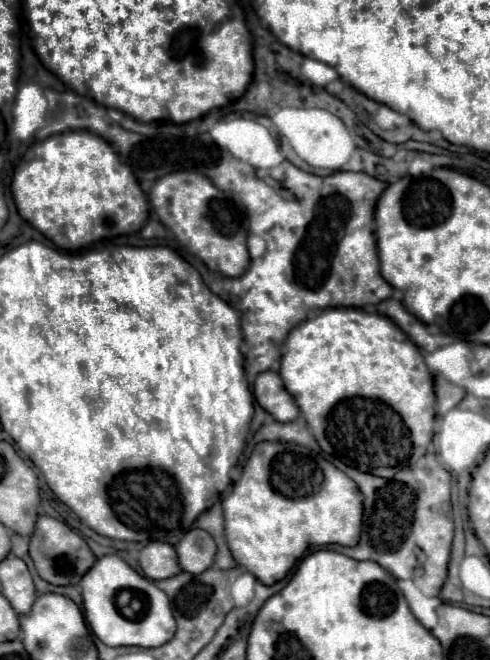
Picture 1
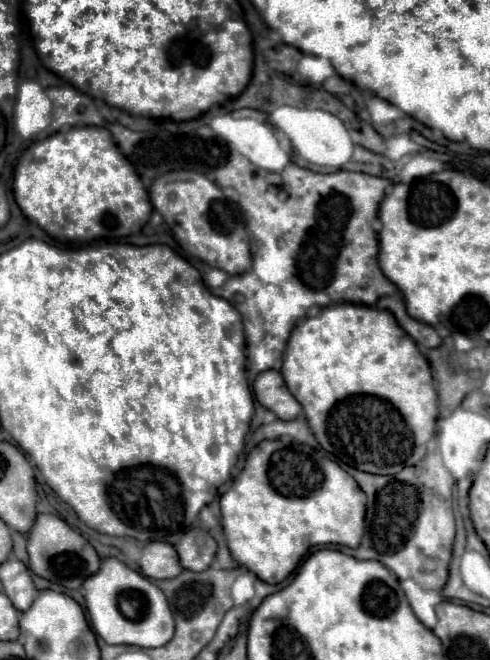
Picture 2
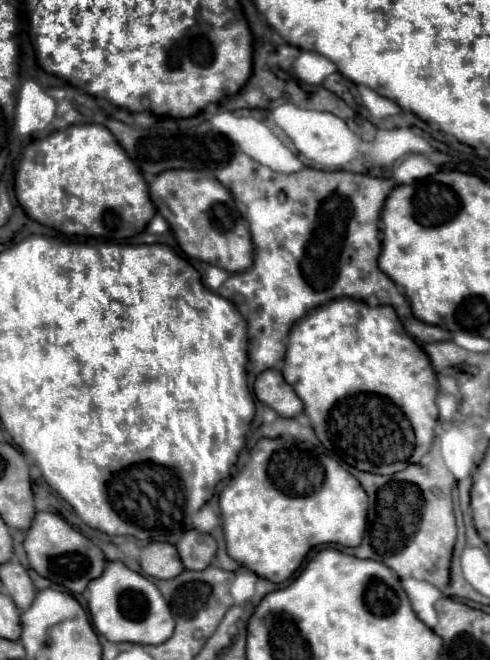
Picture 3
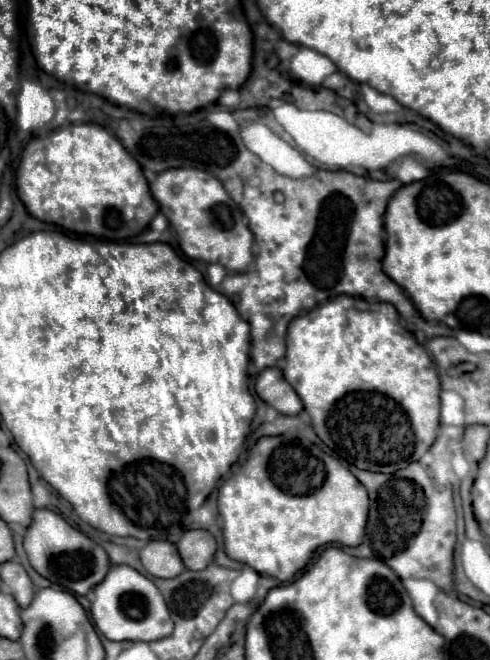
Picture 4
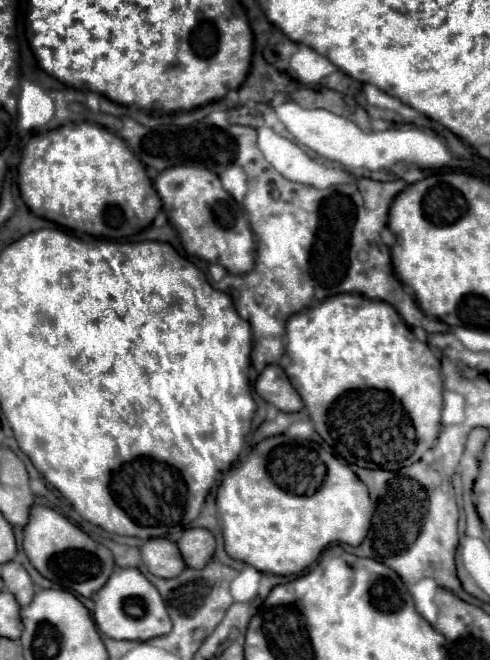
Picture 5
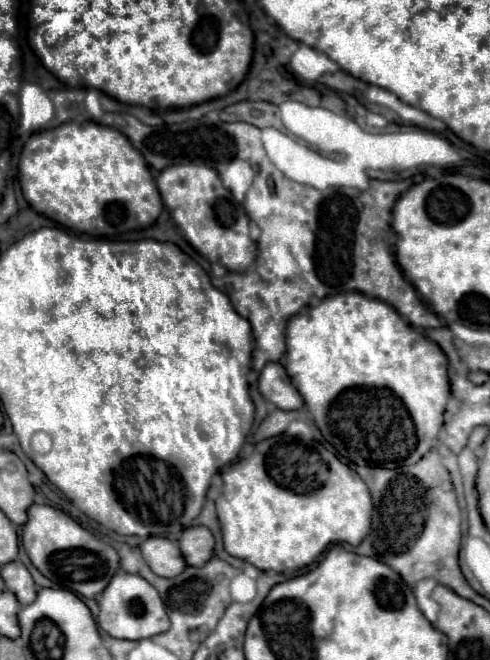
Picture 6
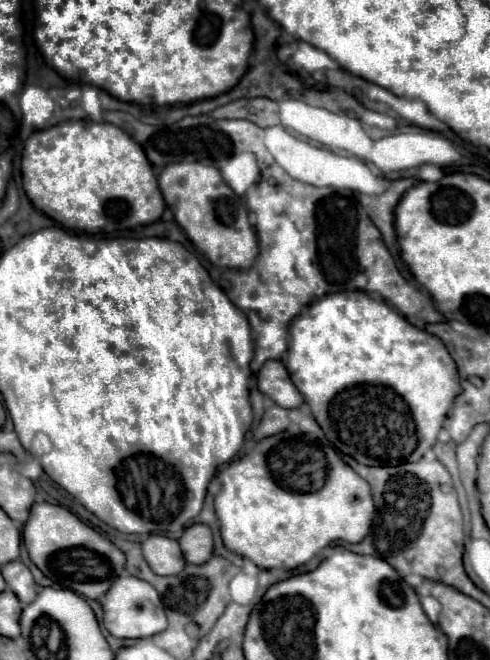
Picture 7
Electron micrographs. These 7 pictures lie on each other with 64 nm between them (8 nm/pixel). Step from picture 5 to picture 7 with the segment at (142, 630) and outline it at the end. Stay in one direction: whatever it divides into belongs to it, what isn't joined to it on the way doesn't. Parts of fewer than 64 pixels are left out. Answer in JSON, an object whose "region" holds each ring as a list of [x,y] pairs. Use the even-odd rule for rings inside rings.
{"region":[[[128,574],[118,576],[118,580],[114,580],[110,592],[106,592],[106,596],[100,598],[100,604],[104,610],[104,626],[116,638],[150,638],[166,630],[168,626],[158,592],[148,582]]]}

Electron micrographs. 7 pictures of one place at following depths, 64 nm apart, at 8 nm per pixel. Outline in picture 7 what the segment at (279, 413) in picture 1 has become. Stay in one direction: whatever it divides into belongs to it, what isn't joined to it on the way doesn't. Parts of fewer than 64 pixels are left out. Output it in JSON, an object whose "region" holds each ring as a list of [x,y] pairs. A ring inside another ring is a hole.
{"region":[[[268,360],[258,372],[258,388],[282,408],[298,408],[304,396],[292,384],[286,366],[280,360]]]}

